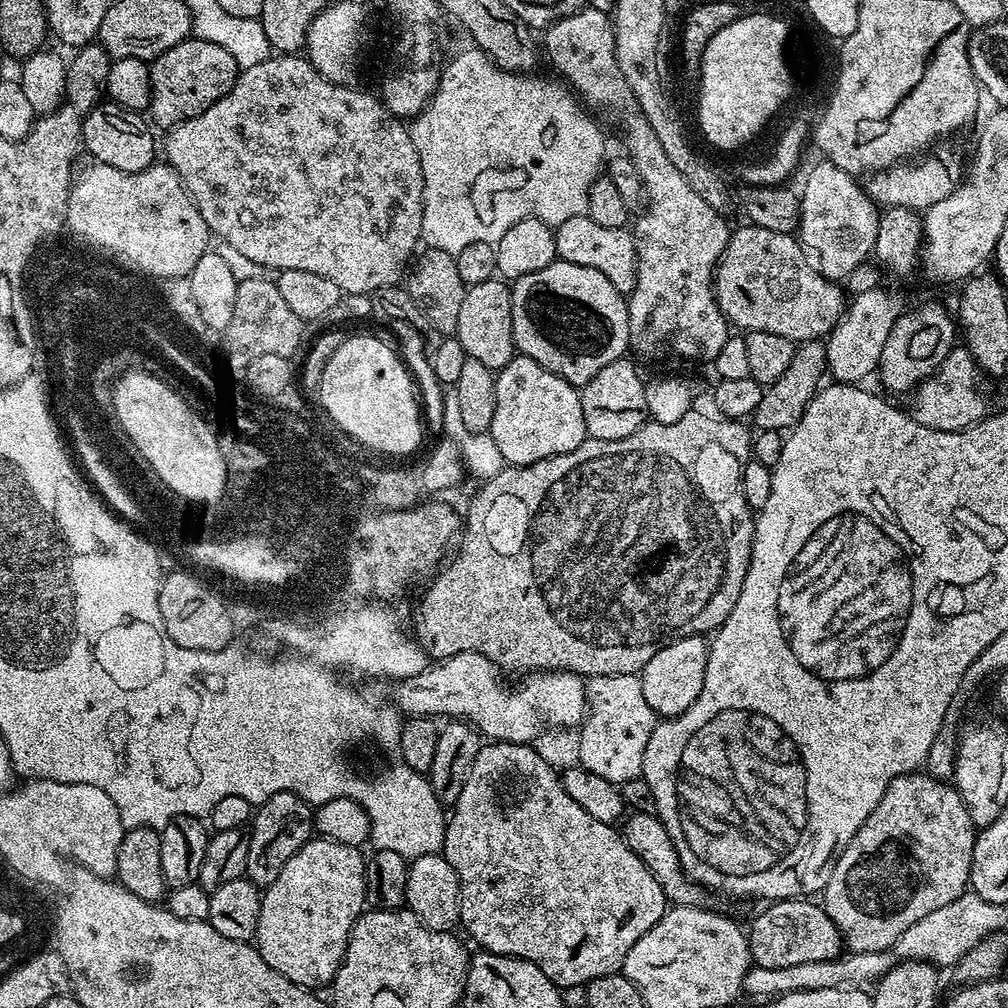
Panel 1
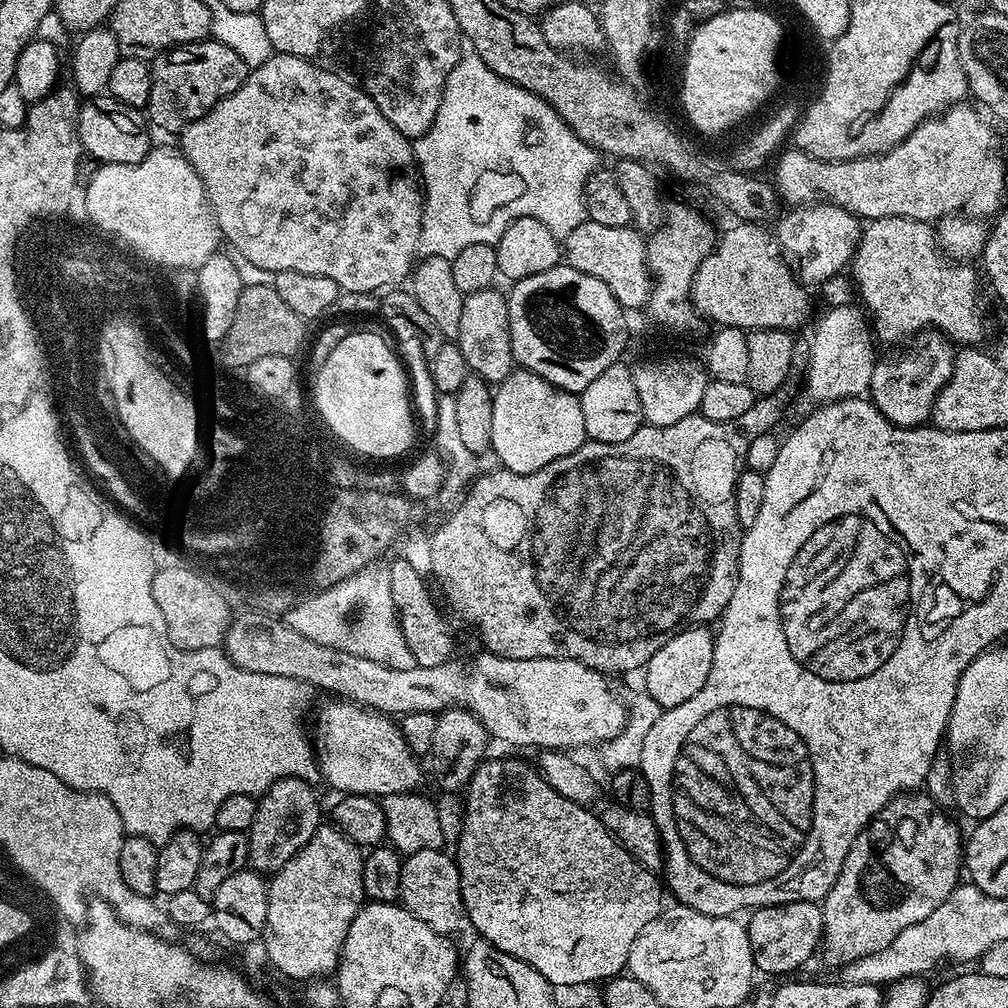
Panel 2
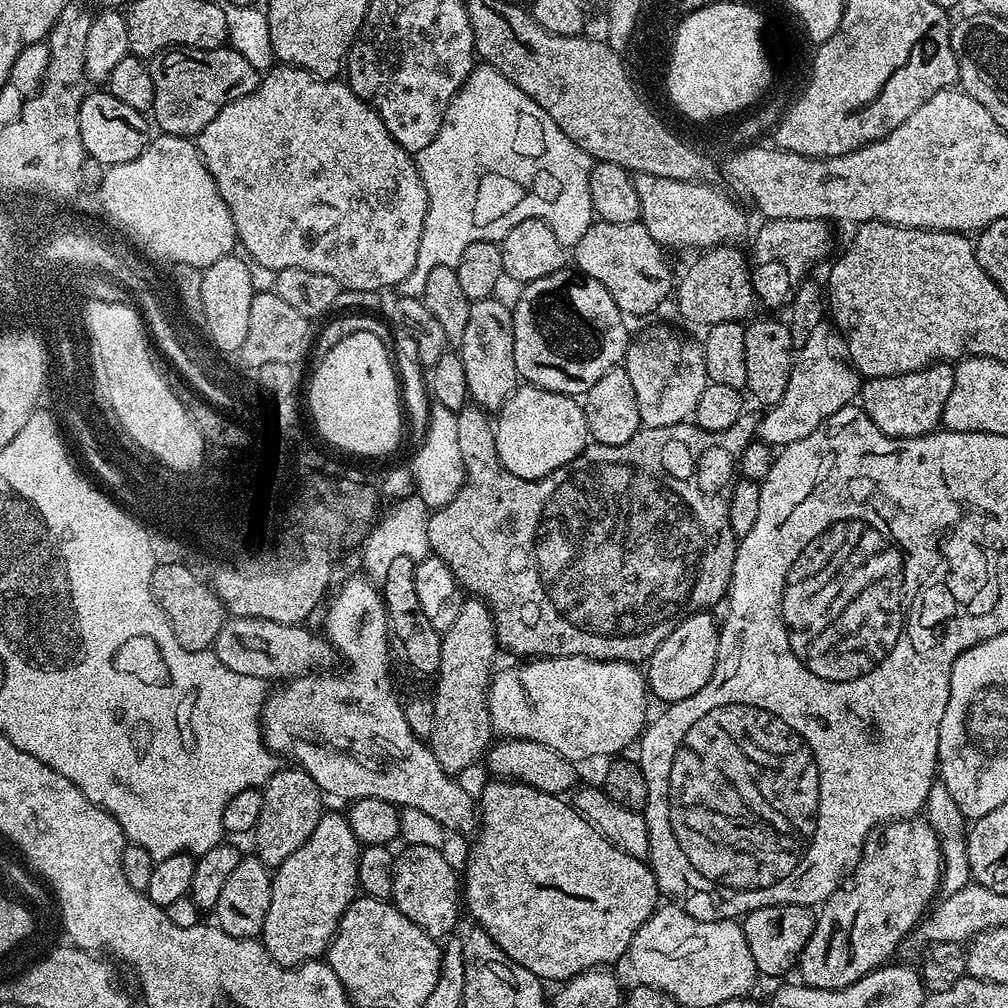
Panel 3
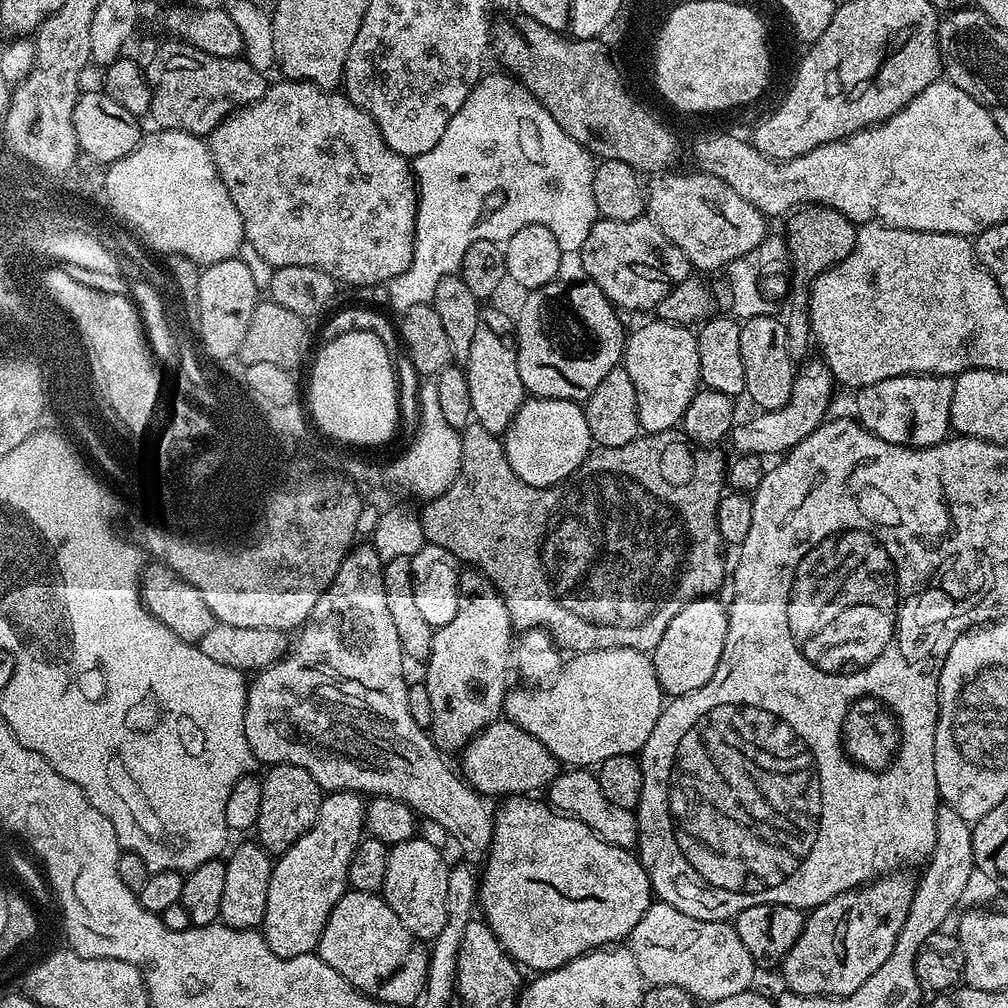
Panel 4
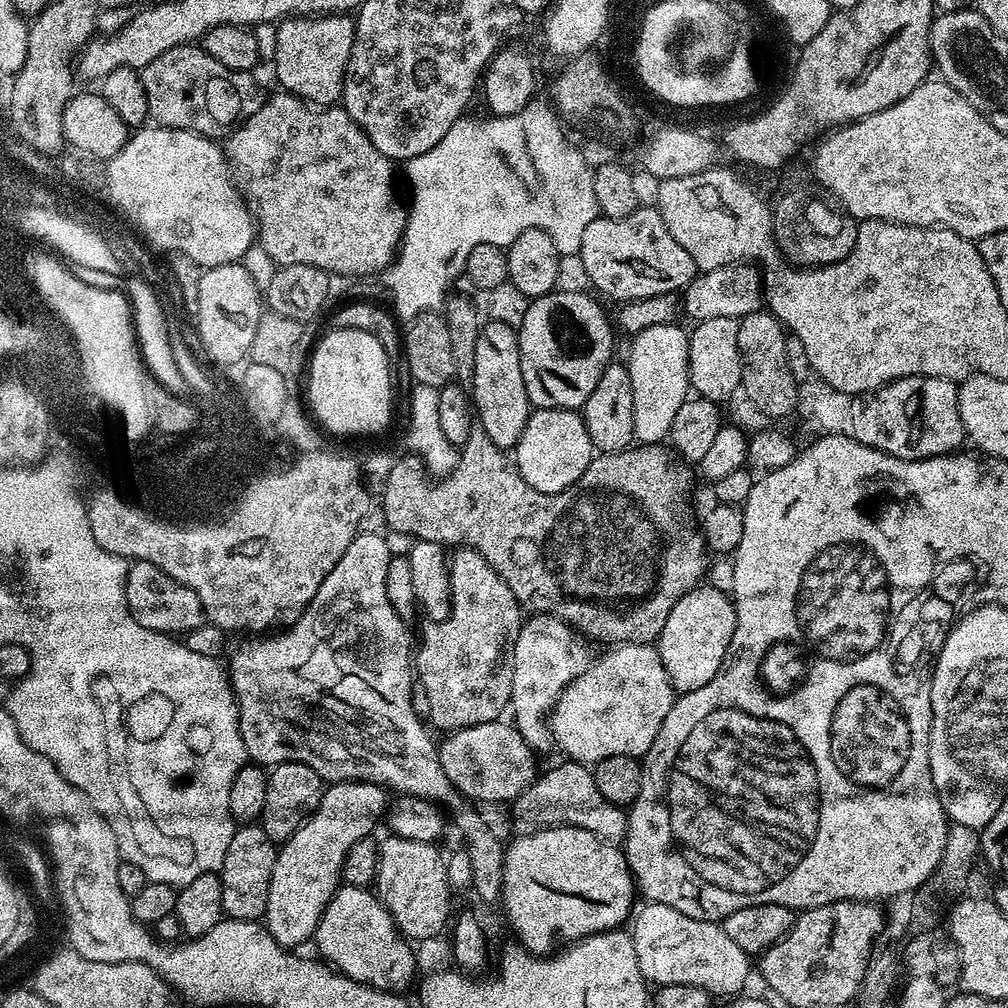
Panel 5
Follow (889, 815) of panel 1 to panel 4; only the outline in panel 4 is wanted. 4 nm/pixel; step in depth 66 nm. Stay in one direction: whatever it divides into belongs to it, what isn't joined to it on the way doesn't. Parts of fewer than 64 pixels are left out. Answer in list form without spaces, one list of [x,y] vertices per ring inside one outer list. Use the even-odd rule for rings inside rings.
[[[897,870],[849,892],[840,892],[825,904],[811,909],[798,942],[784,955],[783,987],[800,996],[849,996],[890,958],[900,937],[917,881]]]

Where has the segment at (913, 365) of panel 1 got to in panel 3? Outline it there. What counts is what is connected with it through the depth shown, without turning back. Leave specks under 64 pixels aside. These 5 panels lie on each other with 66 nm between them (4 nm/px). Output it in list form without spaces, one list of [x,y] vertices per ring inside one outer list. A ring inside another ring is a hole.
[[[937,362],[917,372],[903,372],[897,376],[873,376],[861,383],[858,393],[859,407],[887,436],[914,438],[937,431],[944,419],[946,398],[954,390],[954,368],[951,363]]]

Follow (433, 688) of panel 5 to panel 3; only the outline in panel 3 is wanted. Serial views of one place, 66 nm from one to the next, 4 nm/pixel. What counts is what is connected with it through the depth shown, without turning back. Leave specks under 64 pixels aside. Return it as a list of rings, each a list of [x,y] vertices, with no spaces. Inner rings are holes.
[[[479,598],[465,599],[458,620],[443,633],[440,642],[440,667],[435,677],[436,696],[431,697],[434,706],[434,730],[426,741],[434,758],[438,758],[438,766],[442,766],[448,776],[459,777],[460,772],[466,771],[479,756],[481,759],[493,743],[494,729],[488,713],[488,685],[494,675],[492,659],[495,658],[496,652],[498,653],[496,624],[492,620],[492,612],[487,603]]]

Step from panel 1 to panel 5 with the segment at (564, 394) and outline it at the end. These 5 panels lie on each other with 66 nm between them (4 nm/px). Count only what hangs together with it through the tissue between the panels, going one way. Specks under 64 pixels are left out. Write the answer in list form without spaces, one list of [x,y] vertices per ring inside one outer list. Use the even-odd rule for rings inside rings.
[[[538,408],[528,413],[528,421],[514,449],[514,463],[522,478],[542,494],[566,490],[590,466],[594,449],[583,415],[571,408]]]

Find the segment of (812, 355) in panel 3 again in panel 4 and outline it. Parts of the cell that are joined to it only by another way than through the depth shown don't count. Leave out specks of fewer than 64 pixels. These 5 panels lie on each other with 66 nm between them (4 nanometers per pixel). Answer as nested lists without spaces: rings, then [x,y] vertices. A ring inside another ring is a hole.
[[[815,358],[804,369],[797,371],[792,378],[792,397],[777,412],[761,411],[749,424],[741,423],[733,427],[730,440],[736,443],[735,451],[740,454],[765,454],[780,452],[786,454],[798,442],[802,442],[816,428],[824,423],[829,415],[828,403],[832,400],[834,381],[823,359]]]

